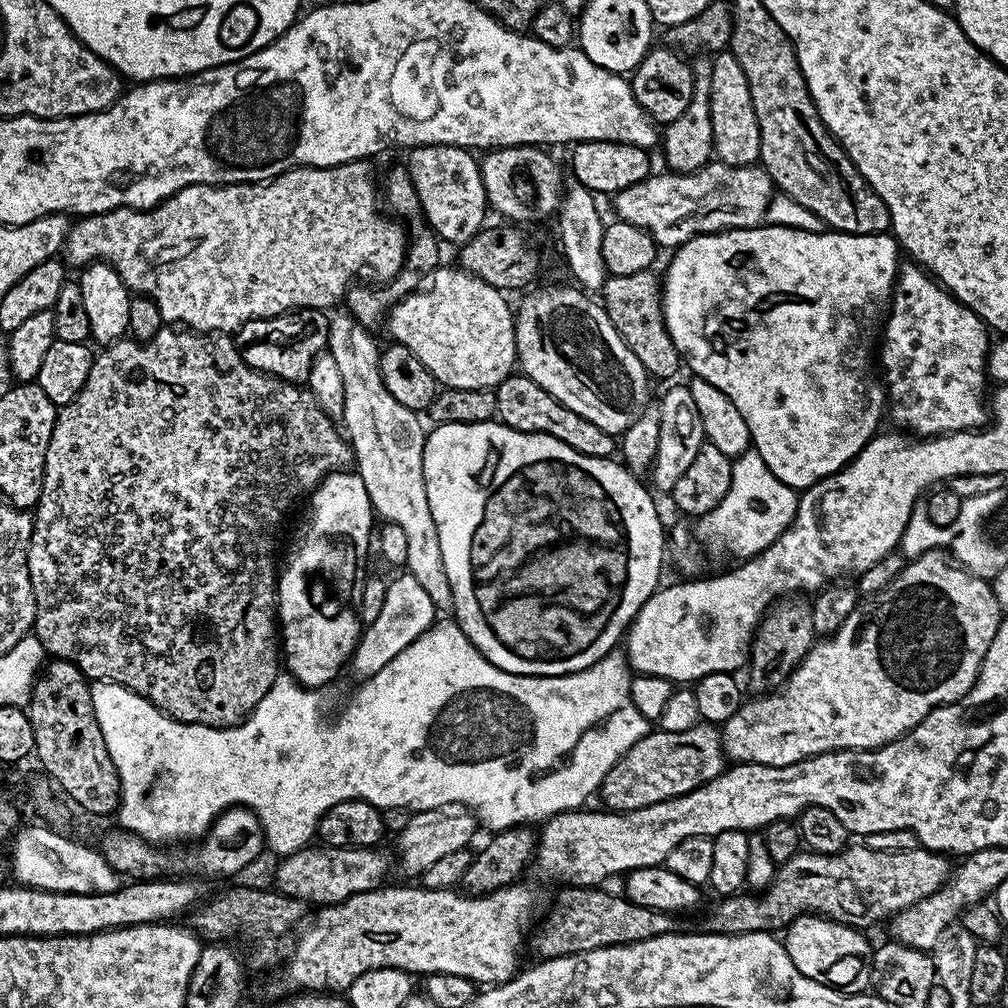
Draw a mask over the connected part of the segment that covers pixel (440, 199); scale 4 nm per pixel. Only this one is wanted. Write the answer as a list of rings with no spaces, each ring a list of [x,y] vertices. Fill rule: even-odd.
[[[417,144],[407,156],[406,167],[414,182],[414,190],[418,190],[420,210],[428,227],[445,245],[461,246],[470,242],[485,227],[484,215],[489,215],[490,212],[488,195],[484,189],[477,157],[472,157],[475,155],[469,149],[459,148],[453,144]]]

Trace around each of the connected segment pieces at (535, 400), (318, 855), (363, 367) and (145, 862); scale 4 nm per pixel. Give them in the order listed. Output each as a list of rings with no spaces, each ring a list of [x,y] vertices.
[[[513,374],[504,379],[494,390],[496,394],[496,414],[499,423],[510,426],[519,432],[537,432],[558,438],[558,442],[566,442],[578,454],[586,454],[594,458],[608,458],[617,451],[617,437],[606,430],[598,430],[594,422],[586,422],[574,410],[562,406],[558,398],[554,398],[538,382],[534,382],[523,374]]]
[[[309,846],[294,854],[283,857],[276,868],[275,887],[284,896],[293,896],[303,900],[305,905],[327,906],[340,904],[354,894],[369,892],[385,883],[384,875],[388,864],[384,856],[375,847],[333,848],[331,846]]]
[[[342,308],[333,309],[328,315],[328,347],[327,351],[334,358],[336,365],[339,369],[339,373],[342,377],[342,386],[344,388],[344,412],[341,416],[342,424],[346,433],[346,438],[349,444],[352,445],[353,450],[353,459],[356,467],[358,466],[358,470],[356,469],[356,474],[360,483],[362,482],[362,486],[373,506],[373,508],[382,516],[380,517],[383,521],[387,523],[392,523],[394,525],[398,525],[401,527],[403,531],[405,531],[406,535],[406,543],[408,545],[408,554],[407,554],[407,562],[405,564],[405,569],[407,573],[416,578],[419,583],[421,583],[422,588],[426,591],[426,595],[430,597],[430,602],[434,602],[434,606],[436,607],[437,613],[446,614],[452,612],[452,587],[450,586],[449,579],[446,578],[446,570],[442,566],[442,558],[441,558],[441,547],[438,543],[438,532],[437,527],[434,524],[433,514],[430,513],[430,504],[429,499],[426,497],[426,486],[425,486],[425,478],[424,478],[424,448],[425,442],[427,440],[427,431],[426,427],[424,428],[422,422],[423,419],[419,416],[419,413],[416,413],[410,410],[408,407],[404,406],[390,392],[387,390],[385,383],[382,382],[380,369],[379,369],[379,353],[380,346],[377,346],[375,340],[372,338],[373,333],[364,328],[355,318],[351,316],[351,313]]]
[[[227,808],[216,817],[212,827],[199,837],[198,843],[184,857],[176,856],[171,860],[160,846],[153,846],[149,841],[134,832],[115,830],[104,836],[104,841],[98,844],[98,851],[104,855],[106,862],[118,874],[129,872],[133,881],[154,880],[163,877],[173,868],[173,873],[187,874],[192,878],[205,878],[204,876],[232,876],[235,872],[243,870],[247,864],[256,860],[256,855],[266,848],[266,833],[260,826],[260,820],[253,814],[251,808]]]

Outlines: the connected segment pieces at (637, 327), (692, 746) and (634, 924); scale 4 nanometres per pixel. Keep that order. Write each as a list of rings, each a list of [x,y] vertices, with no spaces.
[[[649,270],[638,274],[622,274],[621,276],[608,276],[604,287],[598,296],[602,301],[606,314],[618,330],[618,334],[626,342],[626,346],[642,362],[645,372],[653,381],[668,380],[672,382],[682,372],[680,352],[674,346],[670,334],[664,325],[664,306],[662,303],[662,280],[655,271]]]
[[[701,722],[690,730],[678,730],[677,732],[649,731],[626,754],[622,754],[620,761],[613,766],[600,783],[598,796],[604,799],[603,807],[609,812],[629,812],[630,810],[642,810],[646,806],[654,806],[658,802],[673,800],[709,784],[714,778],[718,778],[725,771],[726,757],[724,743],[720,741],[720,728],[717,725]]]
[[[564,886],[556,896],[556,905],[552,908],[552,913],[539,924],[531,933],[530,948],[537,952],[537,957],[547,958],[549,956],[569,956],[575,952],[585,952],[595,948],[608,948],[612,944],[633,944],[646,938],[661,936],[667,932],[677,931],[678,924],[675,924],[673,917],[667,912],[659,912],[646,906],[633,904],[631,900],[623,895],[611,896],[600,886]]]

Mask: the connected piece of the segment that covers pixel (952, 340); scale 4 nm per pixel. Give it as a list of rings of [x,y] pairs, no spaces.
[[[907,263],[899,265],[896,287],[882,324],[882,339],[878,344],[878,364],[882,369],[883,383],[886,385],[890,416],[892,412],[892,420],[896,423],[893,425],[920,438],[979,430],[990,420],[986,392],[984,396],[990,329],[978,318],[978,314],[974,314],[974,310],[954,299],[948,289],[929,276],[919,264]]]

